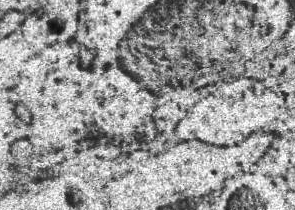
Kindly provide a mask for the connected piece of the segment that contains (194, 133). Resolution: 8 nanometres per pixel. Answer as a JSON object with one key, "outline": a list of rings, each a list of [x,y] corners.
{"outline":[[[237,78],[233,82],[222,83],[208,84],[204,86],[206,89],[199,91],[200,99],[175,128],[169,148],[187,142],[203,142],[207,146],[235,146],[277,118],[277,98],[259,80]]]}

